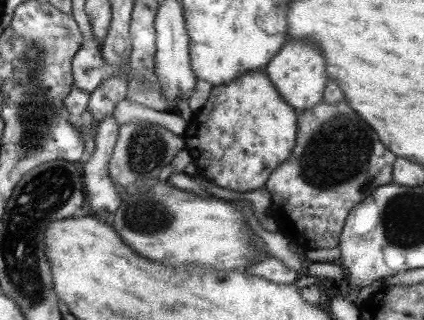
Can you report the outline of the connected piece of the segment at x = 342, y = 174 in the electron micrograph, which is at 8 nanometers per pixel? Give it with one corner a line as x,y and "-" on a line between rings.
324,101
298,113
296,143
288,159
270,174
265,188
271,193
271,215
278,231
306,253
312,249
332,249
339,245
347,215
377,187
393,182
393,165
397,155
386,151
378,135
346,101
330,105

